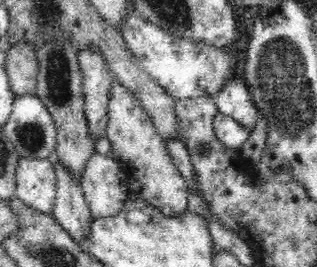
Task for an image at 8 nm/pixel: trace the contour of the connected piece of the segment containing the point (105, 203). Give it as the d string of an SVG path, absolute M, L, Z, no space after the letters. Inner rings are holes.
M94 152L81 178L81 188L92 219L116 217L128 199L128 189L120 185L126 174L113 157Z

